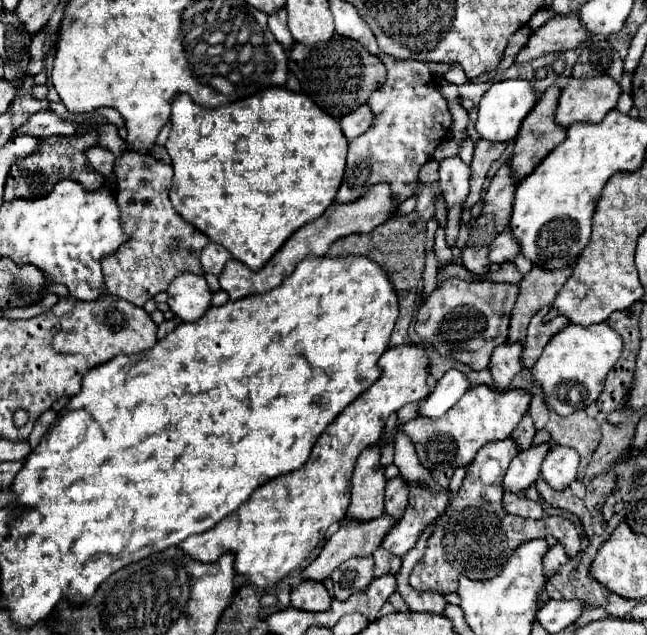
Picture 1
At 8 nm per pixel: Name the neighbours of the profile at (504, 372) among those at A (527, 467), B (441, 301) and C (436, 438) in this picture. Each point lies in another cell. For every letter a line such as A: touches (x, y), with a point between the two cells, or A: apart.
A: apart
B: touches (493, 351)
C: touches (501, 390)

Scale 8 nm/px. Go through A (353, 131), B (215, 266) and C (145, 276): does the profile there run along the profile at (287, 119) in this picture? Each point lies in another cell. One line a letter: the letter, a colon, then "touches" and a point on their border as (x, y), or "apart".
A: touches (342, 131)
B: touches (222, 247)
C: touches (177, 211)

